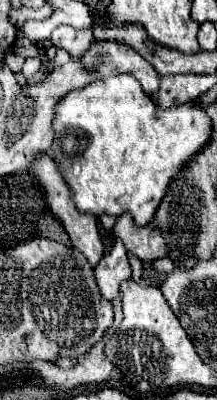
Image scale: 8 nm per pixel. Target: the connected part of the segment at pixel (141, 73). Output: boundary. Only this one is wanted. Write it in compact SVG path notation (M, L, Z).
M98 41L92 51L88 51L88 59L84 59L96 75L120 75L120 73L130 73L134 75L142 89L148 95L156 95L160 87L160 75L156 69L130 45L120 43L120 41Z

